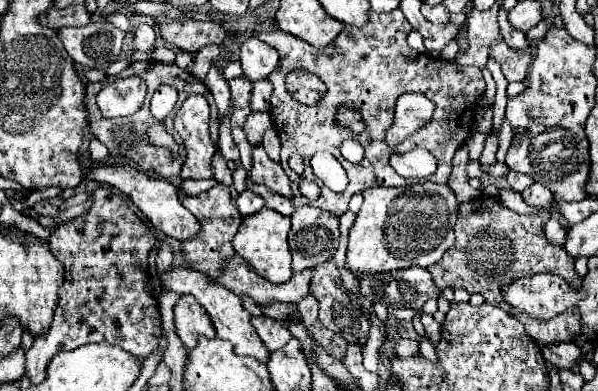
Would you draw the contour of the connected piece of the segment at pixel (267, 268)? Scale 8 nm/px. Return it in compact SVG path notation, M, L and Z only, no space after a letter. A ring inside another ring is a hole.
M263 208L261 212L241 220L239 232L233 236L235 254L241 256L257 276L261 276L261 278L265 278L273 284L283 284L293 274L291 272L291 252L289 252L289 246L287 246L289 228L291 228L289 218L277 214L269 208Z

